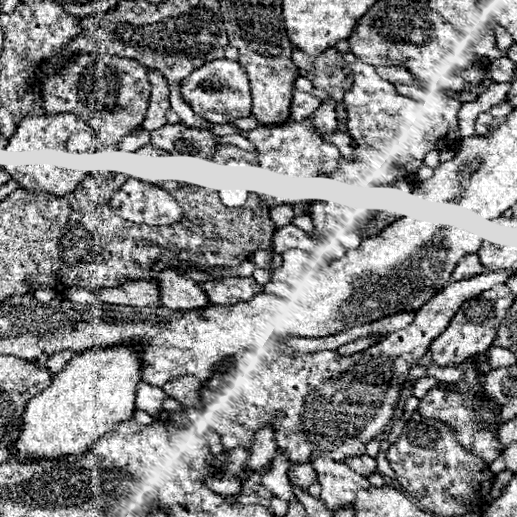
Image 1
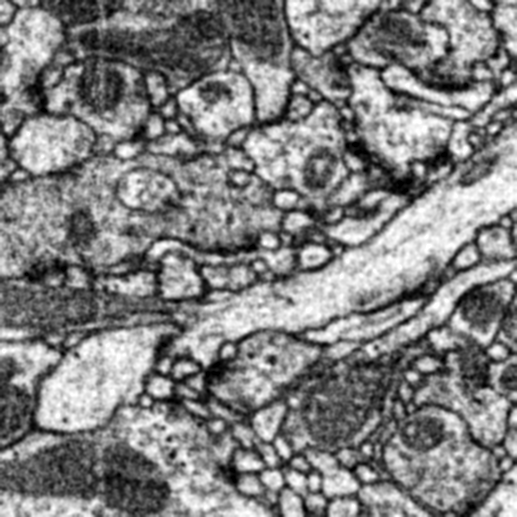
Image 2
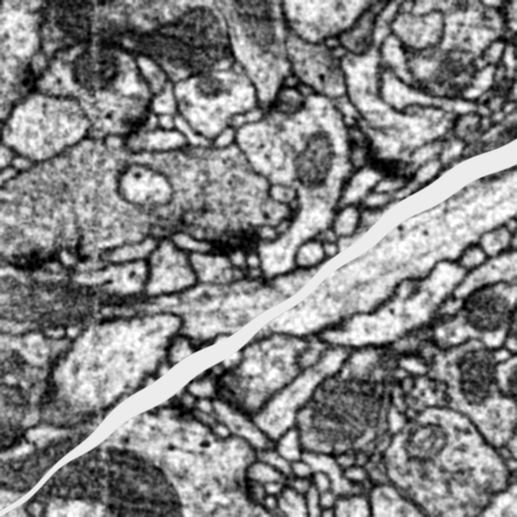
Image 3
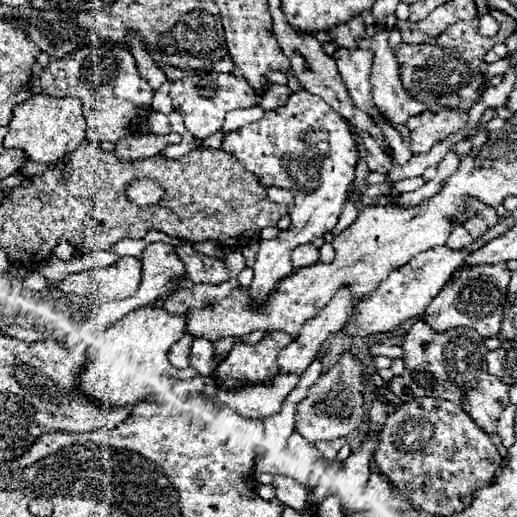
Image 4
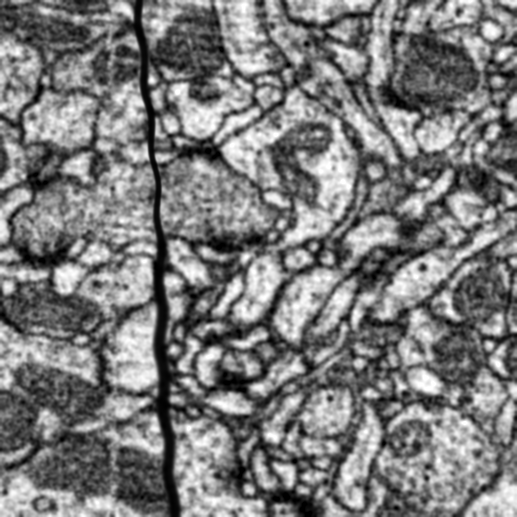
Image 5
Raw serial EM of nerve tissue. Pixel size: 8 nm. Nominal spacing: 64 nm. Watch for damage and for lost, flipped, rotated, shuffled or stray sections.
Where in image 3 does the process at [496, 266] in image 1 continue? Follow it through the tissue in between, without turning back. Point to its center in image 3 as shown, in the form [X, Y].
[498, 242]

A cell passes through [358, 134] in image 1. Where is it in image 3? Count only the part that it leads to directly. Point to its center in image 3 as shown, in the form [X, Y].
[390, 132]

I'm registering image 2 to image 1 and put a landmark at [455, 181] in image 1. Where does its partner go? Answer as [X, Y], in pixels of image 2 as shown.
[450, 196]

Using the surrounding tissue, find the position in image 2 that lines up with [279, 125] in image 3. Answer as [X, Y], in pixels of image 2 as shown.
[281, 129]

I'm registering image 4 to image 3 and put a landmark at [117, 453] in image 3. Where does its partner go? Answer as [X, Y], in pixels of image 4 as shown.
[119, 450]

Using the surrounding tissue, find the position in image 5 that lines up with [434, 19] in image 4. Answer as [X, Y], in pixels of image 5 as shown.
[435, 22]

